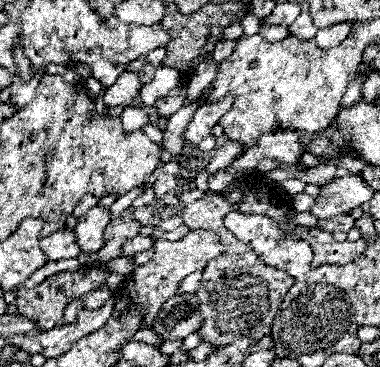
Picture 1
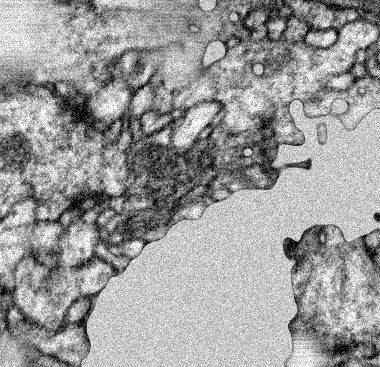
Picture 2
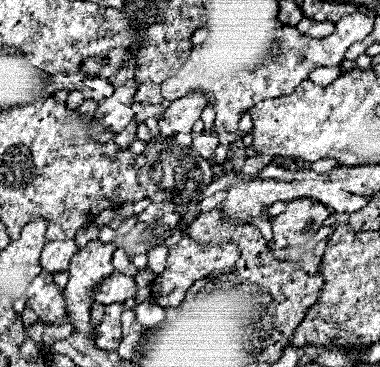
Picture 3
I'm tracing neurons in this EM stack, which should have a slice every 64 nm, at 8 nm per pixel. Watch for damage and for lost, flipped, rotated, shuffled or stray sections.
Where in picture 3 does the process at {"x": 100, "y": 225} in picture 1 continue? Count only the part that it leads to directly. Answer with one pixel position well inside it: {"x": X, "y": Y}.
{"x": 91, "y": 267}

